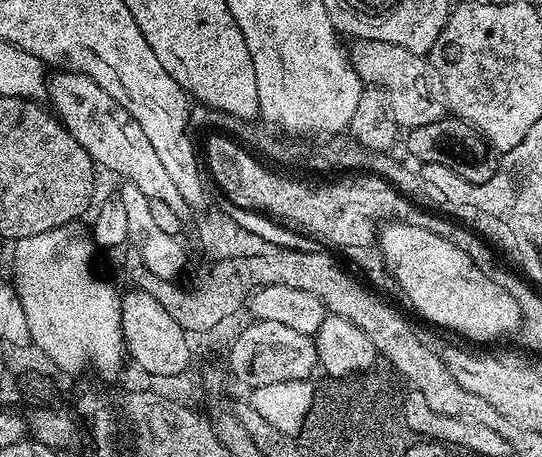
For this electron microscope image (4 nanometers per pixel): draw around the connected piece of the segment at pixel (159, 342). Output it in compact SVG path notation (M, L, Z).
M133 287L130 293L122 292L121 330L125 340L127 357L134 365L153 375L179 375L190 368L189 353L191 346L183 327L167 315L167 311L147 291Z

